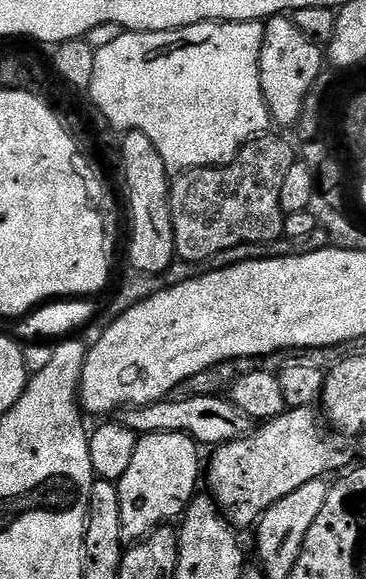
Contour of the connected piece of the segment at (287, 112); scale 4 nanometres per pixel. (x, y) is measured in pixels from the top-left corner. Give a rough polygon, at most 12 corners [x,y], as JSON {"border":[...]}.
{"border":[[289,16],[265,22],[260,87],[294,127],[324,53]]}

